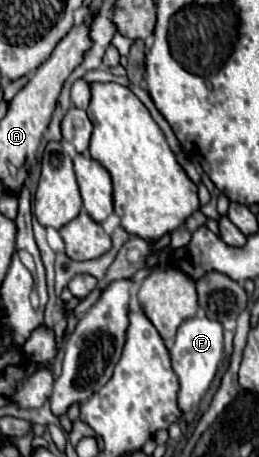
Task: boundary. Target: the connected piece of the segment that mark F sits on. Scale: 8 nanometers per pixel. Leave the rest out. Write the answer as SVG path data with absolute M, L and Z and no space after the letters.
M188 318L180 324L176 332L176 342L170 350L172 356L172 368L180 378L180 392L178 392L178 408L186 414L190 412L200 398L206 394L212 378L216 376L218 364L224 356L224 344L222 344L222 324L210 318Z

